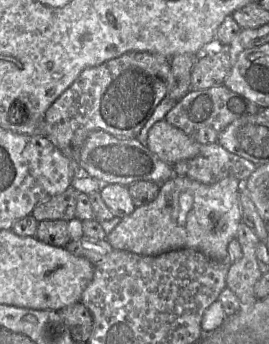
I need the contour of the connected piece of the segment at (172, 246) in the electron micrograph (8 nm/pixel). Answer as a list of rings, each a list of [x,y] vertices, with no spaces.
[[[174,175],[160,184],[158,196],[152,202],[136,207],[107,235],[109,244],[116,250],[139,255],[157,256],[182,248],[196,249],[211,259],[230,263],[228,244],[236,239],[241,212],[239,196],[242,183],[226,177],[214,184]]]

